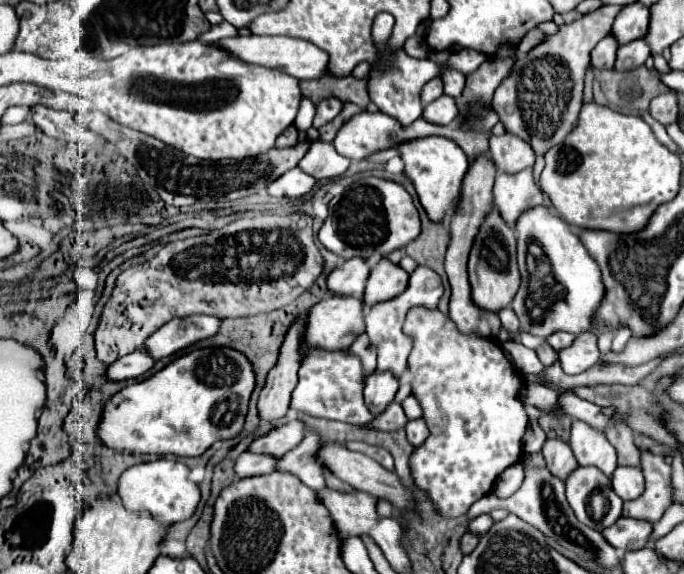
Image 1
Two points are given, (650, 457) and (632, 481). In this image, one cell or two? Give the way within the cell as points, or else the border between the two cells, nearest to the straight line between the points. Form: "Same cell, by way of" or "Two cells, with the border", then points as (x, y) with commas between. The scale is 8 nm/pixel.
Two cells, with the border (623, 501), (635, 500), (636, 498), (641, 497), (643, 491), (645, 490), (645, 480), (643, 477), (643, 472), (642, 469), (639, 469), (639, 467)

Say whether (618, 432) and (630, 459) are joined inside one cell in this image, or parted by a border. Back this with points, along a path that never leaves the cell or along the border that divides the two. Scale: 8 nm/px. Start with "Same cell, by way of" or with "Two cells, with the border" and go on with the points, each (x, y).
Same cell, by way of (627, 444)

